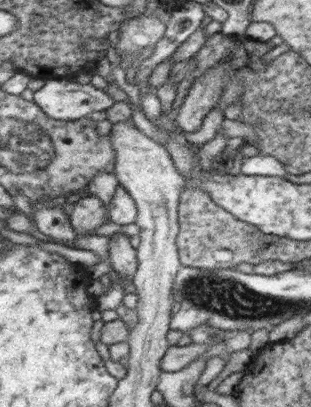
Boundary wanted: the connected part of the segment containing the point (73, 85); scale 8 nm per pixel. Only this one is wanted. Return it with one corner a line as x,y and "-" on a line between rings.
74,75
49,79
33,95
46,115
61,121
102,114
115,103
102,89
93,88
84,78

